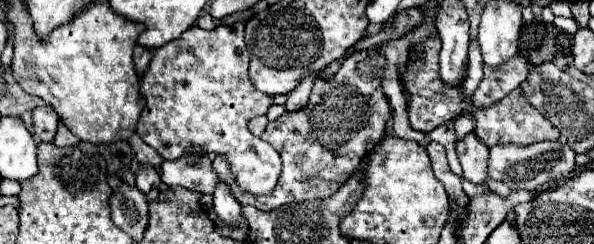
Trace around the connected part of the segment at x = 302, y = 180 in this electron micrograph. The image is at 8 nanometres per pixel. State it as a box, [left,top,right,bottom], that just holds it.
[212,48,392,210]

